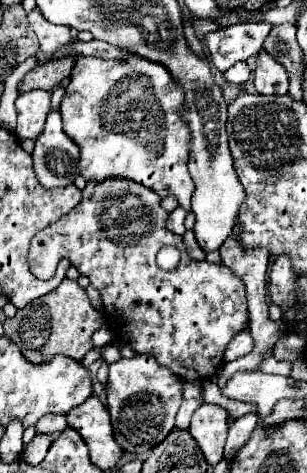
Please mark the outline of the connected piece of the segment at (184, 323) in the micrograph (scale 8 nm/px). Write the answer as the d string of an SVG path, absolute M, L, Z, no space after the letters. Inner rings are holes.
M109 179L109 183L87 183L87 187L83 189L83 199L81 199L81 203L79 203L73 211L69 211L67 215L63 215L57 223L49 225L47 229L39 231L39 233L33 237L31 249L29 249L29 267L31 267L31 273L33 273L35 277L39 277L39 279L49 279L49 277L53 277L53 271L55 271L59 259L61 259L61 257L67 257L67 259L71 261L71 265L75 265L81 275L89 277L91 285L101 293L103 307L105 307L105 315L107 315L107 317L105 317L105 323L117 333L117 337L119 337L121 343L129 345L135 353L149 353L149 355L153 355L153 357L157 359L157 363L163 365L163 367L167 367L169 371L173 371L173 375L177 375L177 377L183 379L183 381L195 383L195 381L203 381L203 379L207 379L207 377L213 377L213 375L221 369L221 365L225 363L225 349L227 349L227 345L231 343L231 339L233 339L235 335L239 335L241 331L247 331L249 315L247 315L245 283L241 283L239 275L235 275L235 273L233 273L229 267L225 267L223 263L209 263L209 261L195 261L195 259L191 259L189 253L185 251L185 245L181 243L181 237L175 235L175 233L171 233L171 231L165 227L165 221L167 221L167 215L169 215L169 213L161 209L159 201L161 201L161 197L159 197L155 191L149 191L147 187L141 187L141 185L137 185L137 183L125 183L125 179ZM163 245L173 245L173 247L177 247L177 249L181 251L181 261L179 261L179 265L177 265L173 271L163 271L163 269L159 269L159 265L155 263L155 255L157 255L157 251L159 251Z

